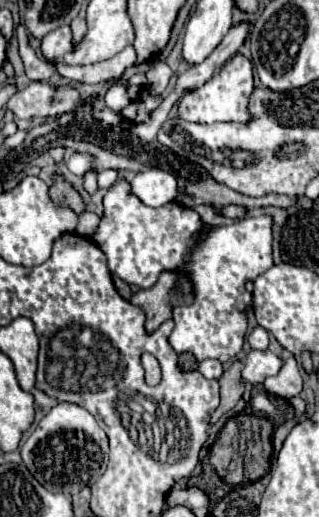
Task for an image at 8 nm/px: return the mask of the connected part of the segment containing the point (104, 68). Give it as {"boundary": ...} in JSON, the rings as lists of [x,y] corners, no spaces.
{"boundary":[[[126,46],[120,54],[106,62],[90,64],[90,66],[68,66],[64,62],[58,62],[56,68],[60,76],[74,80],[74,82],[84,82],[84,84],[100,84],[104,80],[120,78],[120,74],[136,62],[136,50],[134,46]]]}

